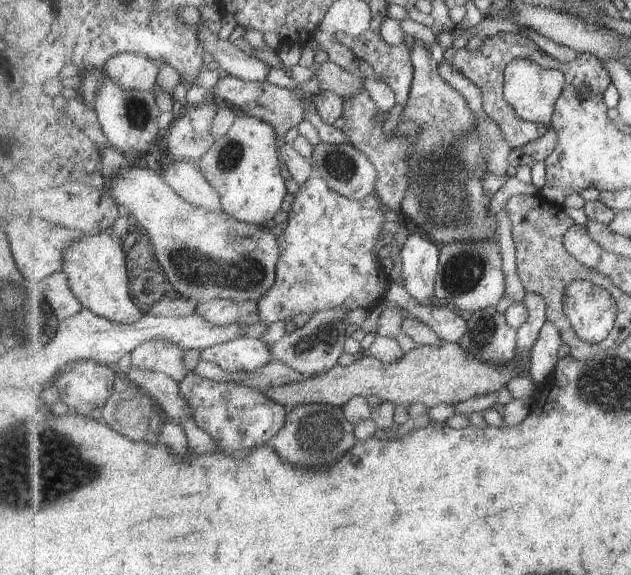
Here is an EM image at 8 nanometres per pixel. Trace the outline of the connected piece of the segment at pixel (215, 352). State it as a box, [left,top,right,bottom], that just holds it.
[202,335,273,374]

